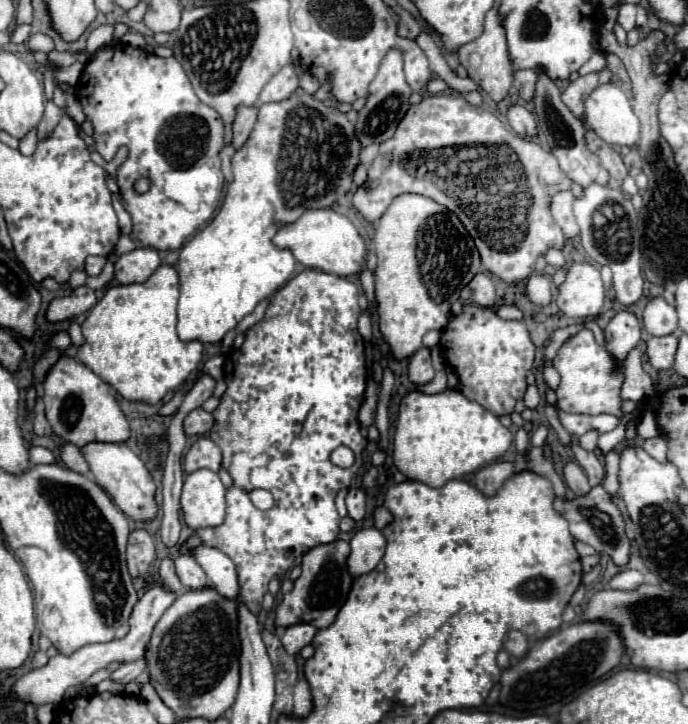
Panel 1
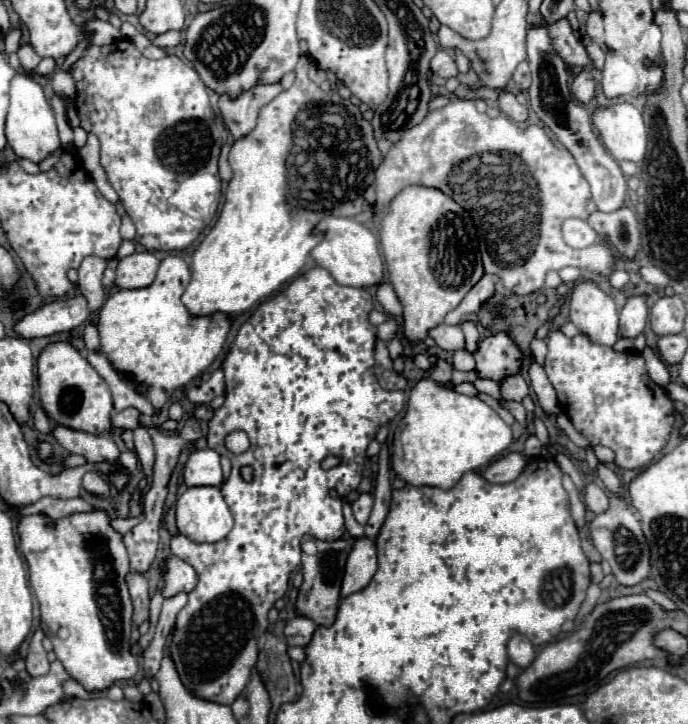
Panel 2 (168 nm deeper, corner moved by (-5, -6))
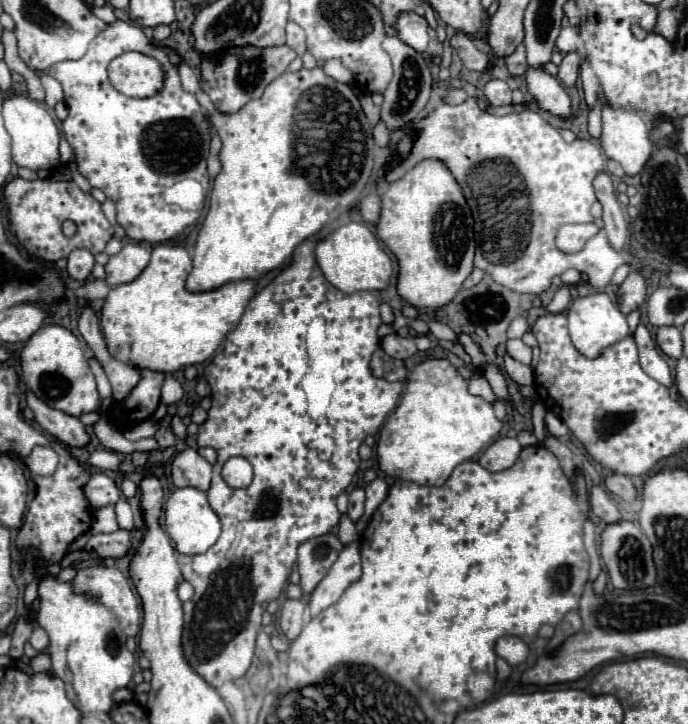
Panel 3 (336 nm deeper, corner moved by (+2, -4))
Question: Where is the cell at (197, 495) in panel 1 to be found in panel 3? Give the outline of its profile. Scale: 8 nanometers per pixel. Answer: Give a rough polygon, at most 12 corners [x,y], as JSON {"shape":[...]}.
{"shape":[[197,488],[165,502],[165,526],[177,552],[209,550],[221,522]]}

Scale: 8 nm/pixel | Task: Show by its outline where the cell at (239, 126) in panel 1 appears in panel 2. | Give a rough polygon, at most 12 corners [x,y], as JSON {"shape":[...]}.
{"shape":[[282,86],[220,100],[224,124],[240,140],[254,130],[258,110]]}

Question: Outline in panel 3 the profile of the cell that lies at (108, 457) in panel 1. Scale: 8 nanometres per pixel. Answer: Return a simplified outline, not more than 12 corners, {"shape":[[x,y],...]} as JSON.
{"shape":[[27,390],[35,422],[71,448],[89,442],[79,418],[49,408]]}

